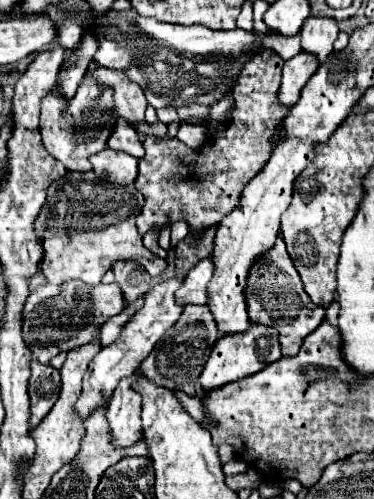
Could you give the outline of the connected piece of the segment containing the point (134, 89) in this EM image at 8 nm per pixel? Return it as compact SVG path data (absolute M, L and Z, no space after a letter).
M97 63L89 65L89 77L93 77L97 85L113 89L113 105L119 117L129 123L144 119L148 102L141 85L131 83L123 73L105 69Z

